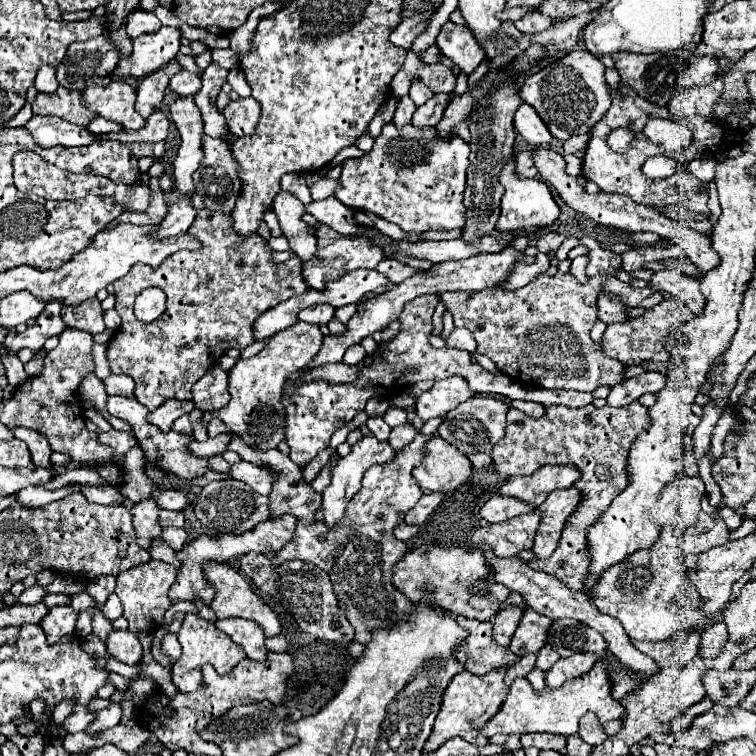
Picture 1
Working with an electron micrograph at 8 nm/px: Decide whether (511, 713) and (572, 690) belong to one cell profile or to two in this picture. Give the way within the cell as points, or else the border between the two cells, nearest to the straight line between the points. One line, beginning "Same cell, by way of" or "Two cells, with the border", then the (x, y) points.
Same cell, by way of (543, 713)

